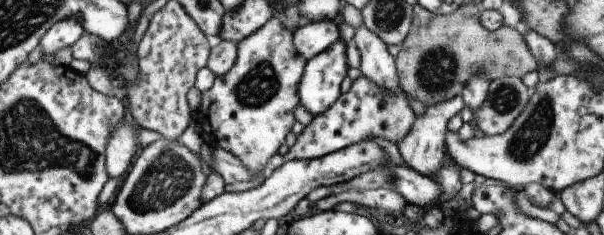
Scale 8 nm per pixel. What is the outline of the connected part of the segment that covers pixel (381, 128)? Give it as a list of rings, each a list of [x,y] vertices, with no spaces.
[[[365,76],[353,81],[347,94],[341,94],[339,99],[324,114],[313,117],[303,133],[297,136],[297,142],[292,148],[283,152],[286,161],[300,159],[319,159],[330,153],[342,150],[347,146],[361,143],[367,136],[381,137],[393,143],[400,143],[409,133],[416,115],[410,108],[407,95],[402,90],[397,95],[381,91]]]

